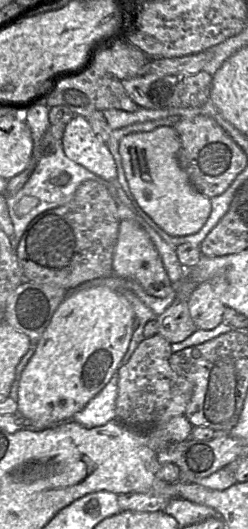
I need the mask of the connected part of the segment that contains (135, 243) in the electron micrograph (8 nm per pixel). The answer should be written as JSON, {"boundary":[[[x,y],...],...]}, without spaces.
{"boundary":[[[135,220],[120,221],[113,251],[114,275],[137,282],[149,295],[165,298],[172,292],[172,283],[161,257],[148,233]]]}

